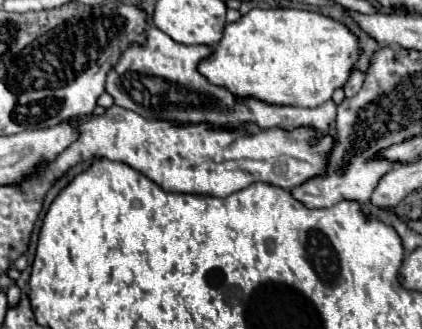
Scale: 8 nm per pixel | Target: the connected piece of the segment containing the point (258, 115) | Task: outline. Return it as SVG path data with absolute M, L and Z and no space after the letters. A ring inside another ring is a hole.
M147 26L145 44L129 44L119 56L117 64L107 74L105 92L109 92L117 106L133 110L145 118L175 120L175 122L209 122L213 126L239 128L241 124L255 122L261 128L297 128L309 124L321 132L329 132L335 124L335 102L327 100L319 108L295 108L295 106L273 106L255 98L235 98L225 88L209 84L199 72L197 64L213 52L211 46L183 46L169 38L155 26Z

